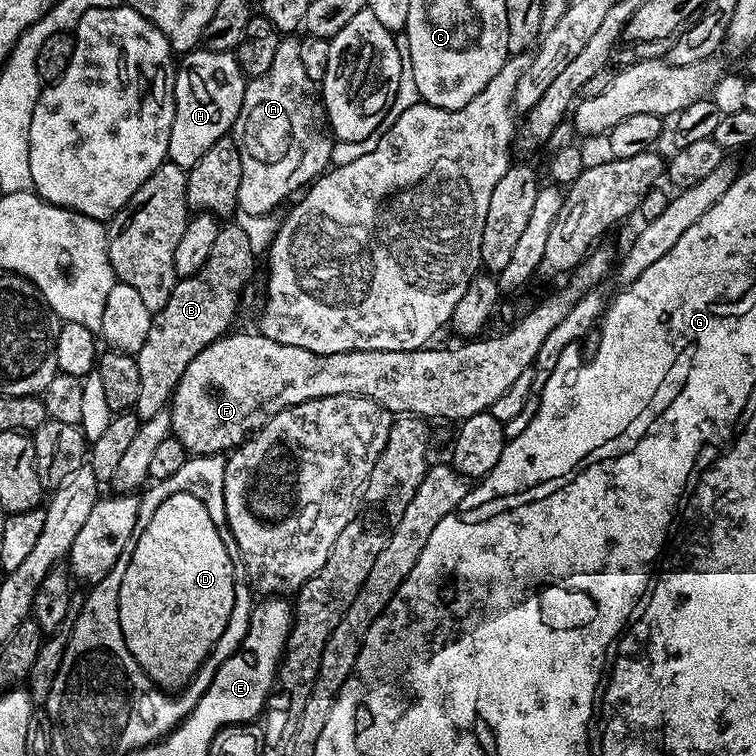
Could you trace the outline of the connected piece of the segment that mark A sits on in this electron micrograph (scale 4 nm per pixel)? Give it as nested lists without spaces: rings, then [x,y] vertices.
[[[282,38],[278,42],[278,50],[274,53],[274,62],[270,65],[270,70],[247,81],[242,110],[230,133],[242,158],[242,183],[238,186],[238,208],[241,213],[244,211],[248,216],[264,216],[267,212],[274,211],[287,196],[295,197],[330,164],[328,159],[332,156],[334,137],[328,126],[328,115],[324,109],[321,89],[317,81],[311,80],[302,67],[299,45],[299,39]]]

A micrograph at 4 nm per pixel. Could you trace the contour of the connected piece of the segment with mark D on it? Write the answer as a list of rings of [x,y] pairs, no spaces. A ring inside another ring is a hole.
[[[185,492],[170,495],[162,502],[161,506],[158,506],[158,509],[154,510],[149,525],[137,535],[131,549],[130,565],[126,568],[126,574],[122,574],[122,586],[118,590],[118,622],[122,626],[122,638],[130,650],[135,667],[145,672],[153,684],[164,690],[183,689],[192,676],[199,672],[201,664],[207,660],[208,655],[212,653],[212,647],[218,642],[218,637],[222,635],[222,630],[226,630],[226,622],[230,622],[230,614],[234,610],[236,581],[238,579],[233,570],[235,561],[233,557],[231,558],[233,556],[231,549],[228,549],[222,542],[221,534],[214,526],[202,500]]]

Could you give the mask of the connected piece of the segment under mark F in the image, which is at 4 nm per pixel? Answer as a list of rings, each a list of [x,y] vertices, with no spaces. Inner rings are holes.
[[[593,247],[576,265],[574,275],[568,278],[573,280],[566,281],[533,312],[526,313],[509,332],[504,332],[501,336],[472,338],[467,342],[460,342],[457,348],[425,346],[414,350],[354,350],[342,354],[314,354],[310,350],[302,350],[302,346],[286,346],[282,342],[274,342],[274,338],[266,338],[256,330],[225,334],[206,346],[206,350],[202,350],[202,354],[198,354],[198,358],[194,358],[190,366],[186,366],[186,374],[182,374],[172,394],[172,436],[182,442],[182,446],[193,456],[228,454],[232,449],[239,448],[282,409],[314,398],[338,394],[365,396],[393,414],[423,418],[437,416],[440,420],[453,422],[465,420],[479,412],[487,412],[497,398],[506,394],[506,389],[518,379],[522,370],[533,367],[542,342],[549,337],[550,330],[570,312],[572,304],[578,302],[580,296],[595,289],[600,284],[599,280],[607,274],[608,267],[611,264],[613,267],[614,256],[612,260],[611,250],[600,247]]]

